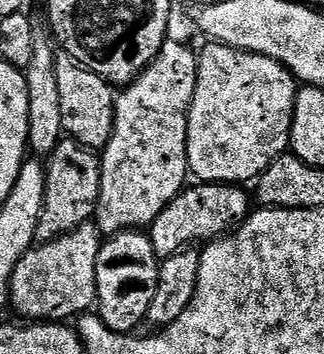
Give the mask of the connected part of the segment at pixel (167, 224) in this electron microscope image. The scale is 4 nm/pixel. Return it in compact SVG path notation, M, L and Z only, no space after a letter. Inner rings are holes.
M198 182L182 191L172 203L154 219L149 227L148 235L154 244L154 252L160 258L180 252L187 246L197 245L197 240L209 242L216 234L229 233L238 227L252 211L252 196L245 192L245 187L221 182ZM213 204L218 204L218 212L214 212Z

